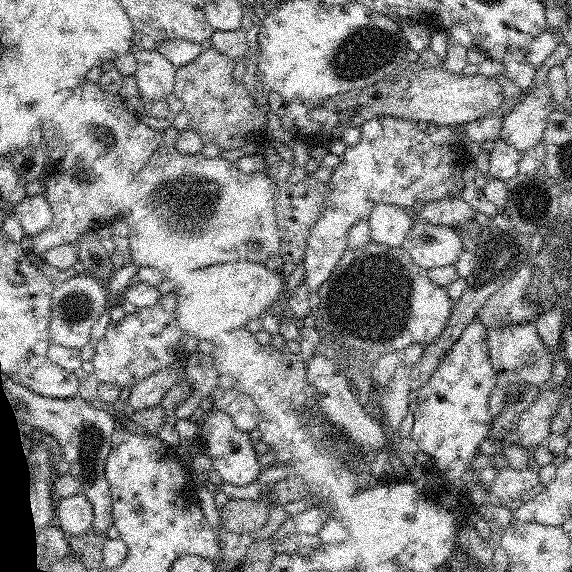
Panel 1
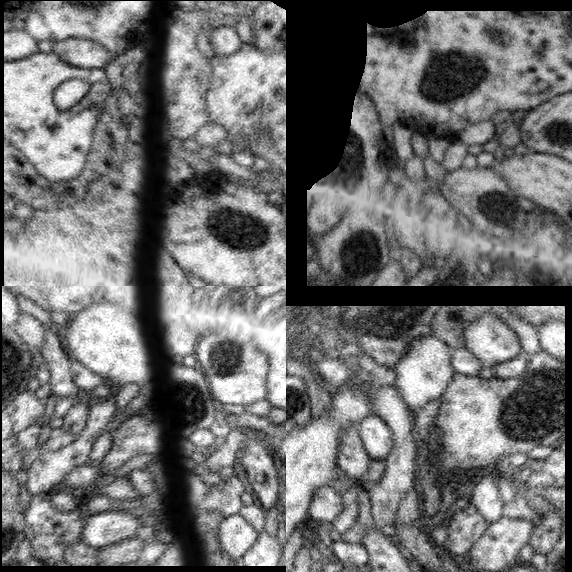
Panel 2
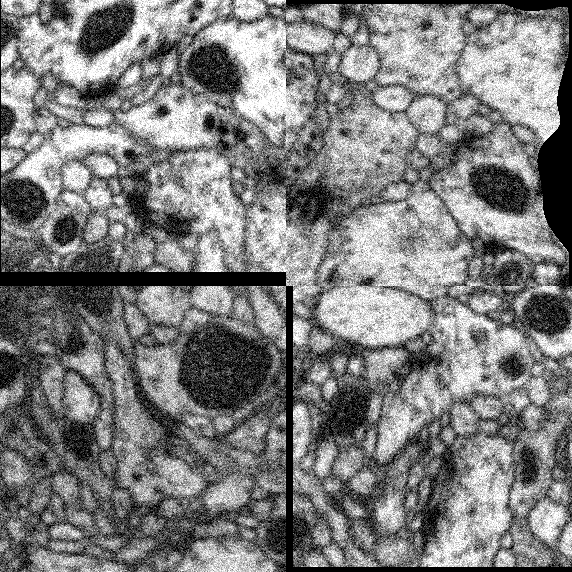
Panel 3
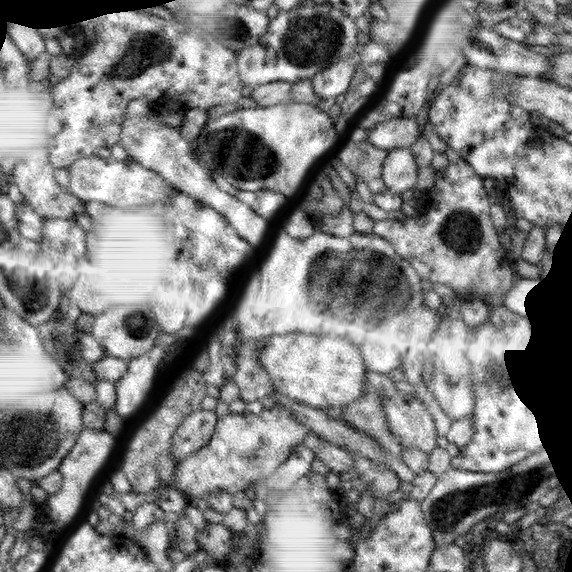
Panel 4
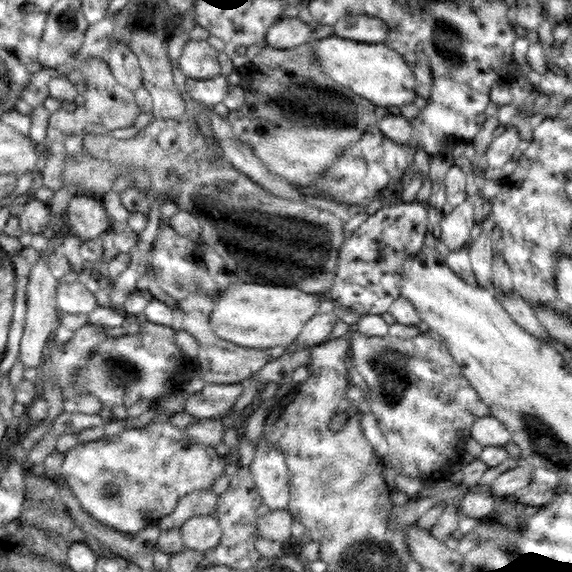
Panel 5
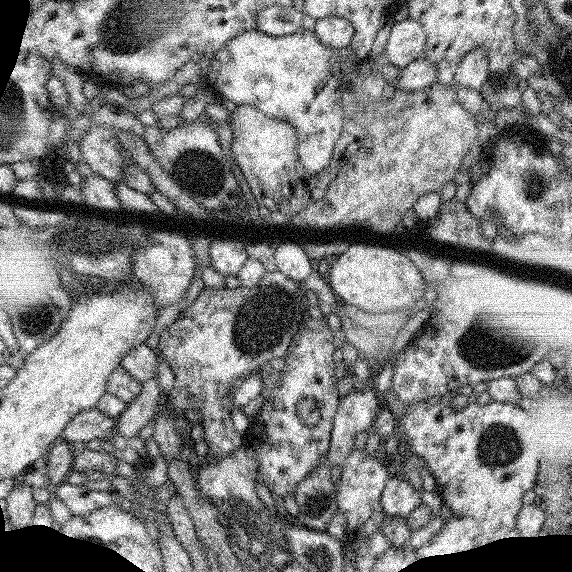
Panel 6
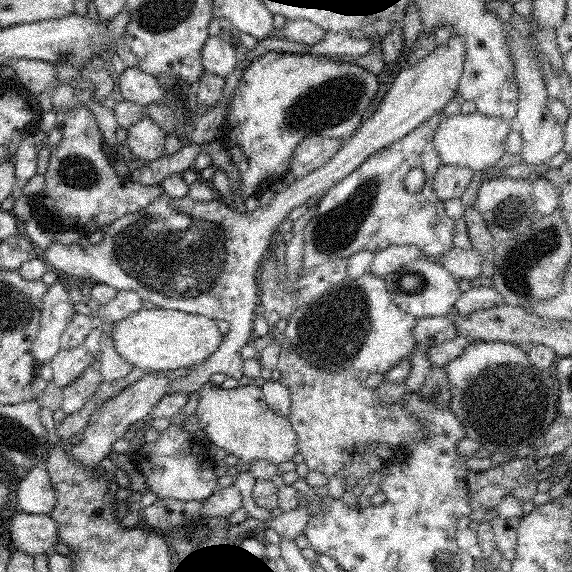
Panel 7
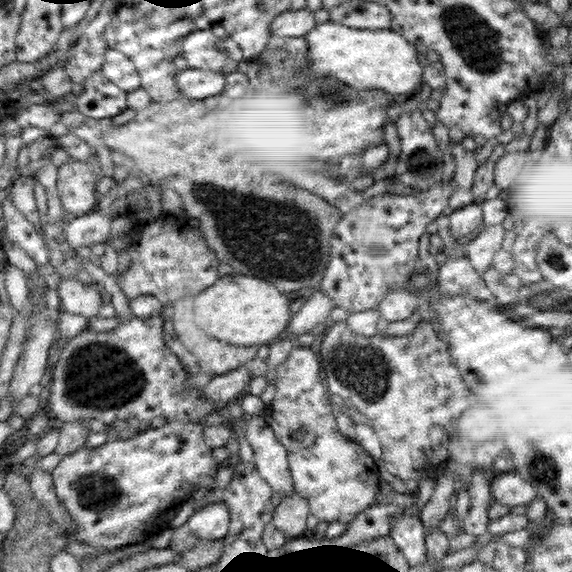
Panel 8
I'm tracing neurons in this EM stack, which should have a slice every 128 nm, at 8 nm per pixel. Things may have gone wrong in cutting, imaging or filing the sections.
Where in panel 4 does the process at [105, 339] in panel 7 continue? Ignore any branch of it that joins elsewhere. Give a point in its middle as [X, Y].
[368, 417]

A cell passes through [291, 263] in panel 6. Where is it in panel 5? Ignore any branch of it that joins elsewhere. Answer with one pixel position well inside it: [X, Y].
[319, 327]

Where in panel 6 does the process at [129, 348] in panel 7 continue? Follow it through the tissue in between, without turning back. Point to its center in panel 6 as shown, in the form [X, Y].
[372, 277]

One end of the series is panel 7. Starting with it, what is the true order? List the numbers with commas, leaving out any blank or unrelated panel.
7, 4, 1, 3, 2, 6, 8, 5

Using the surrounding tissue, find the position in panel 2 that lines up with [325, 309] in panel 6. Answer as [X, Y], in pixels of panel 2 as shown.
[44, 369]

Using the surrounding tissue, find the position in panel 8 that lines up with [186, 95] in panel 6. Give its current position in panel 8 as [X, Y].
[440, 103]

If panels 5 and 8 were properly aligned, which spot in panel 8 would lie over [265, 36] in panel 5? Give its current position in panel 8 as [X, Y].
[277, 23]

